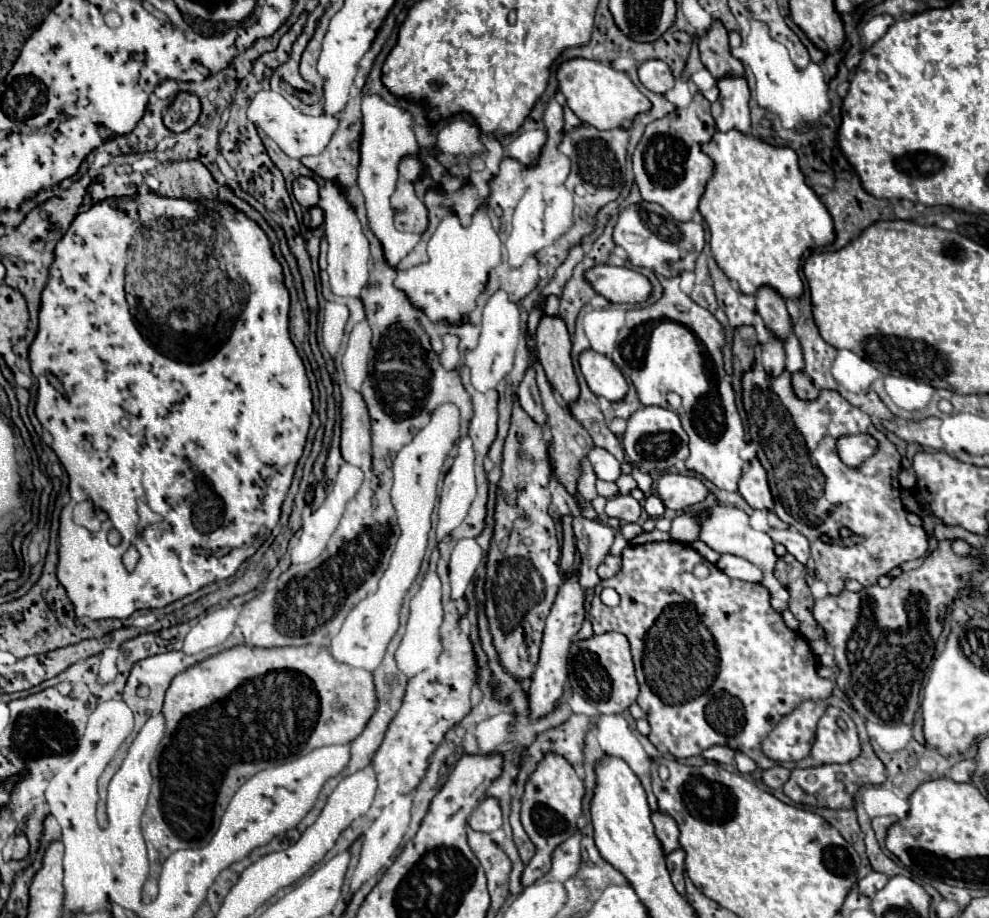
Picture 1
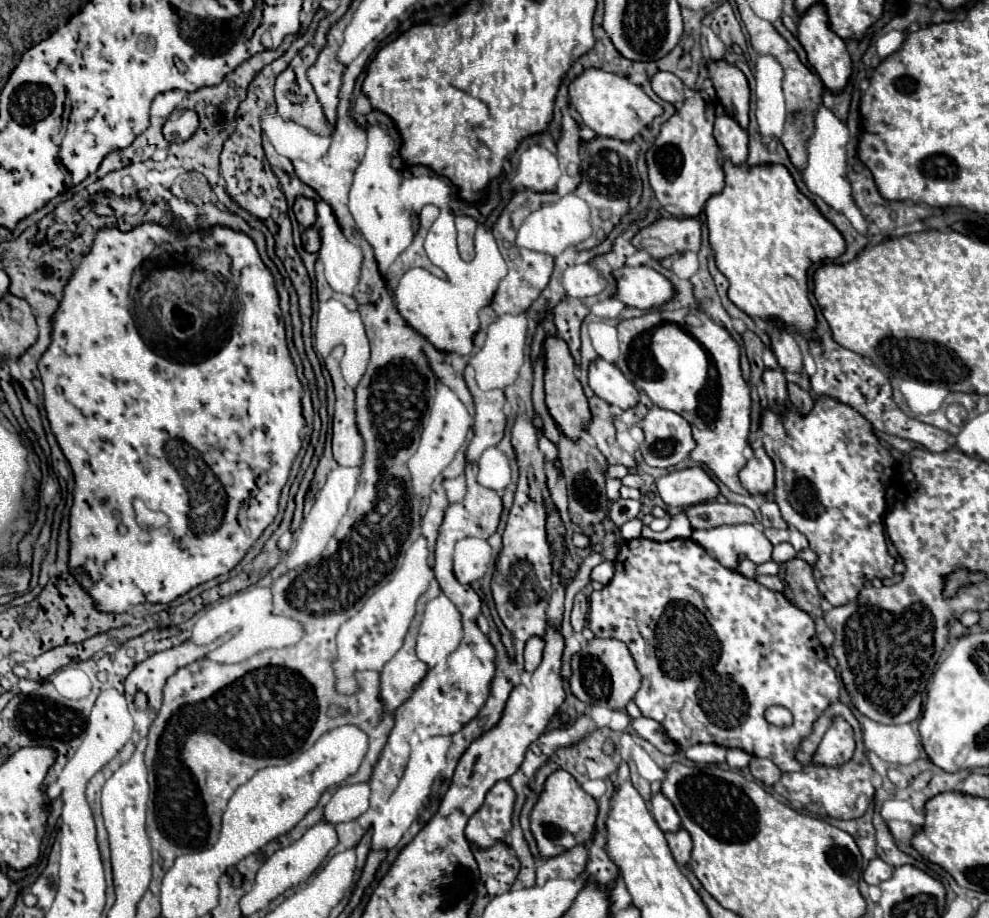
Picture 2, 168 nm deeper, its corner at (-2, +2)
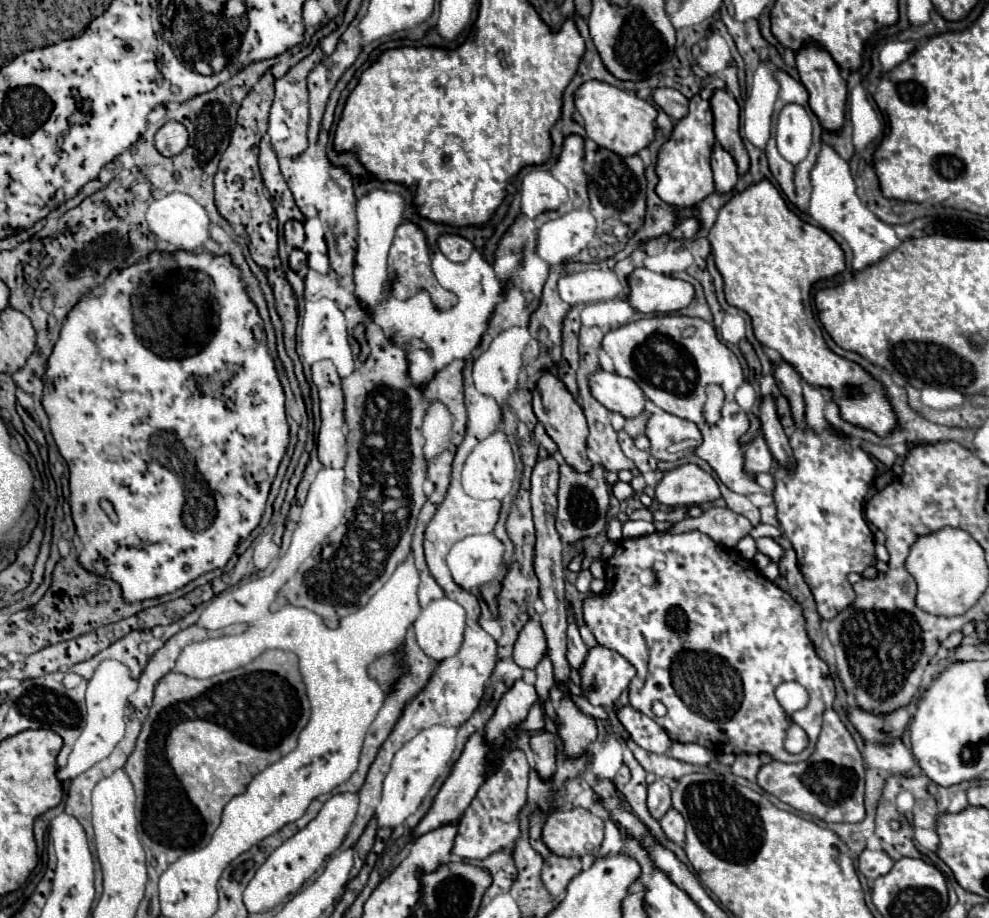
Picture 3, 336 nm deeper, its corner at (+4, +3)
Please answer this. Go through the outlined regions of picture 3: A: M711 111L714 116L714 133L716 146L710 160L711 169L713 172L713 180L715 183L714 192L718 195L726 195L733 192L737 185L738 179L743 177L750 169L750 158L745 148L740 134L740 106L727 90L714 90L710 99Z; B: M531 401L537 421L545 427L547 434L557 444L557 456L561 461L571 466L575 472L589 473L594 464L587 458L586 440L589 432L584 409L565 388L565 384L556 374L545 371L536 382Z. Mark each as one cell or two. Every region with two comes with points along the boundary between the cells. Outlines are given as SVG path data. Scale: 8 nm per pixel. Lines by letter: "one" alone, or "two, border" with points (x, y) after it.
A: two, border (716, 144), (718, 143), (733, 157), (740, 176)
B: one

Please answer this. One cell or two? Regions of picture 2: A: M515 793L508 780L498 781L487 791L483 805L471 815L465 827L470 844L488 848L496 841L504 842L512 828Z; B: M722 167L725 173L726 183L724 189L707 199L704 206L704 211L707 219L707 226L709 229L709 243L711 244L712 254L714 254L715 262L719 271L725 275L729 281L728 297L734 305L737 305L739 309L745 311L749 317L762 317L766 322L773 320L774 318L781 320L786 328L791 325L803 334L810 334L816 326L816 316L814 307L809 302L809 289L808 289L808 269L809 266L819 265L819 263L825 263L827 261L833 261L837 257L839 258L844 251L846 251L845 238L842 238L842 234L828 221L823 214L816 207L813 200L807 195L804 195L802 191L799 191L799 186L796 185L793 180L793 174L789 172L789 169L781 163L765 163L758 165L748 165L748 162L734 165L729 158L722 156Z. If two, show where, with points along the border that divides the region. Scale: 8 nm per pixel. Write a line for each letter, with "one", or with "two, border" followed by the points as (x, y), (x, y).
A: one
B: one

